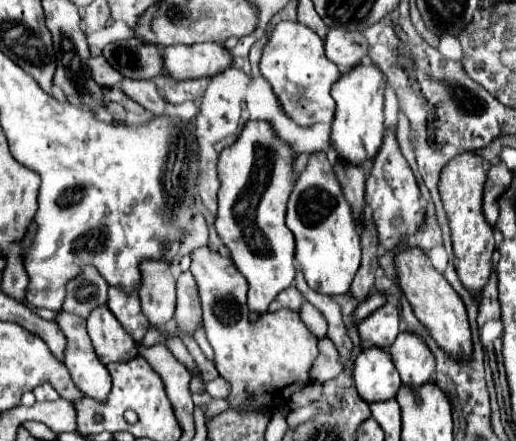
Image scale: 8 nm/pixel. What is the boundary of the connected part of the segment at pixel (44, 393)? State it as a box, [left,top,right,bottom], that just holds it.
[33,384,59,402]

